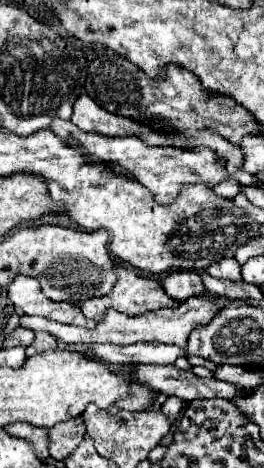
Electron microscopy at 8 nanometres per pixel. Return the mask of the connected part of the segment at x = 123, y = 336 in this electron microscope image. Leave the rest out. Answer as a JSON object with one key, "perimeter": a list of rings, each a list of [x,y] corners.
{"perimeter":[[[208,296],[206,298],[188,298],[180,302],[176,308],[160,308],[148,314],[140,314],[136,318],[128,314],[120,314],[116,310],[106,310],[102,320],[94,328],[80,328],[80,326],[68,326],[60,322],[52,322],[48,318],[32,318],[32,316],[20,316],[20,326],[28,328],[32,332],[48,332],[56,336],[60,342],[66,344],[78,344],[78,342],[112,342],[112,344],[136,344],[136,342],[162,342],[162,344],[174,344],[184,350],[184,344],[188,344],[188,336],[194,328],[206,324],[212,320],[212,316],[224,306],[224,302],[214,302]]]}

